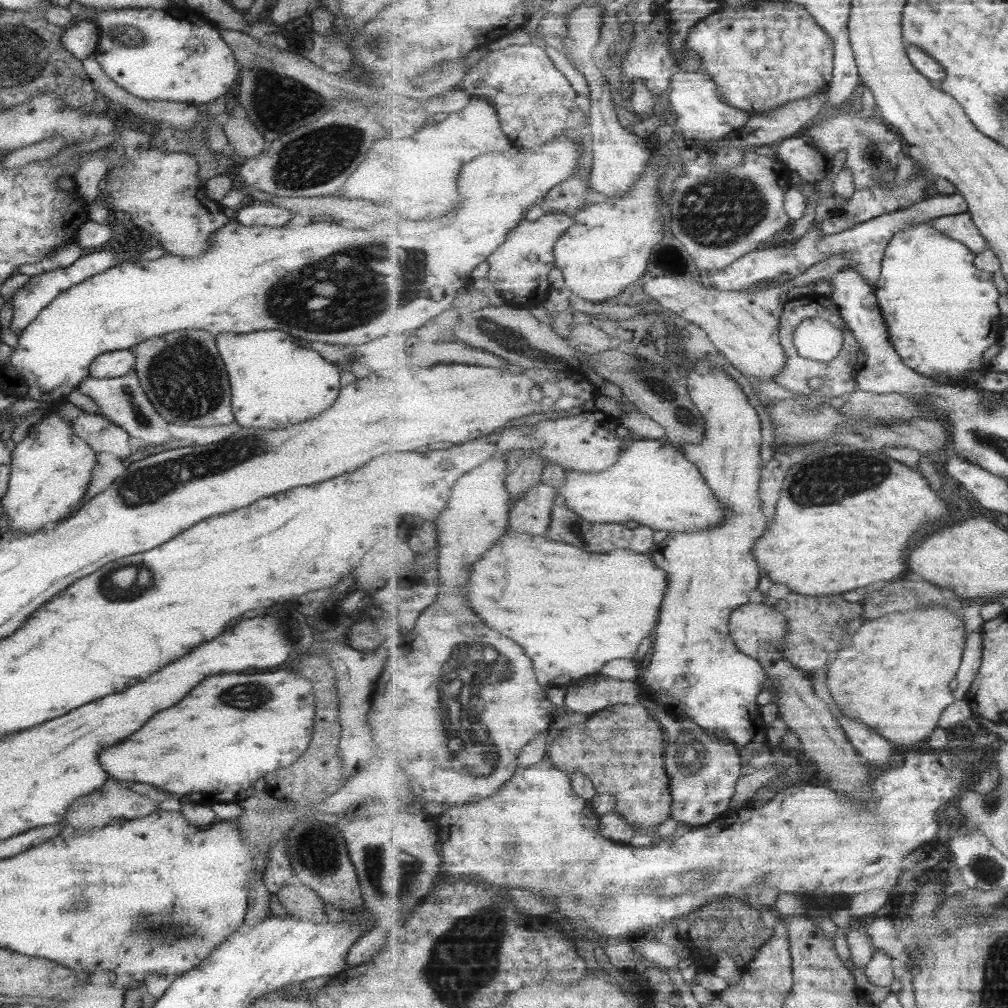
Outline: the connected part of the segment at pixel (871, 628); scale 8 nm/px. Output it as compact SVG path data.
M928 604L928 606L924 606L924 608L916 608L909 612L890 612L883 618L867 622L865 626L861 626L861 630L859 630L853 638L849 637L848 642L835 654L828 666L828 671L826 672L826 686L829 688L828 691L830 692L832 700L836 703L837 708L845 716L854 718L854 720L860 720L867 726L874 728L881 736L884 736L887 740L897 745L919 746L923 740L928 740L931 734L935 732L935 728L939 726L943 709L947 708L947 706L951 706L956 700L954 693L951 691L951 688L949 688L949 684L951 684L951 680L957 677L959 672L961 658L963 658L963 648L965 648L965 638L965 622L963 622L962 616L959 616L954 610L946 608L946 606Z

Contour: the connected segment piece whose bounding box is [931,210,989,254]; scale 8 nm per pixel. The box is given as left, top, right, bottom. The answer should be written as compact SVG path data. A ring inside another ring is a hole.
M969 210L964 213L940 216L931 220L931 225L947 236L963 241L963 244L966 244L976 254L985 252L989 245Z

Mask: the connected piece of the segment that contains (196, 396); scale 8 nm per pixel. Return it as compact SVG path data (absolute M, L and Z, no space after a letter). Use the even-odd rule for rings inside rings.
M179 329L161 336L149 337L131 350L135 355L132 373L138 378L138 383L155 412L158 412L167 423L223 427L235 422L230 411L228 374L219 356L214 336L210 332L203 329Z

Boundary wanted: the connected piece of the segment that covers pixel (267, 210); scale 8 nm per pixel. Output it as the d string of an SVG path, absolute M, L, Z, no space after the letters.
M251 202L233 214L232 220L245 227L281 227L292 218L288 210L267 203Z

